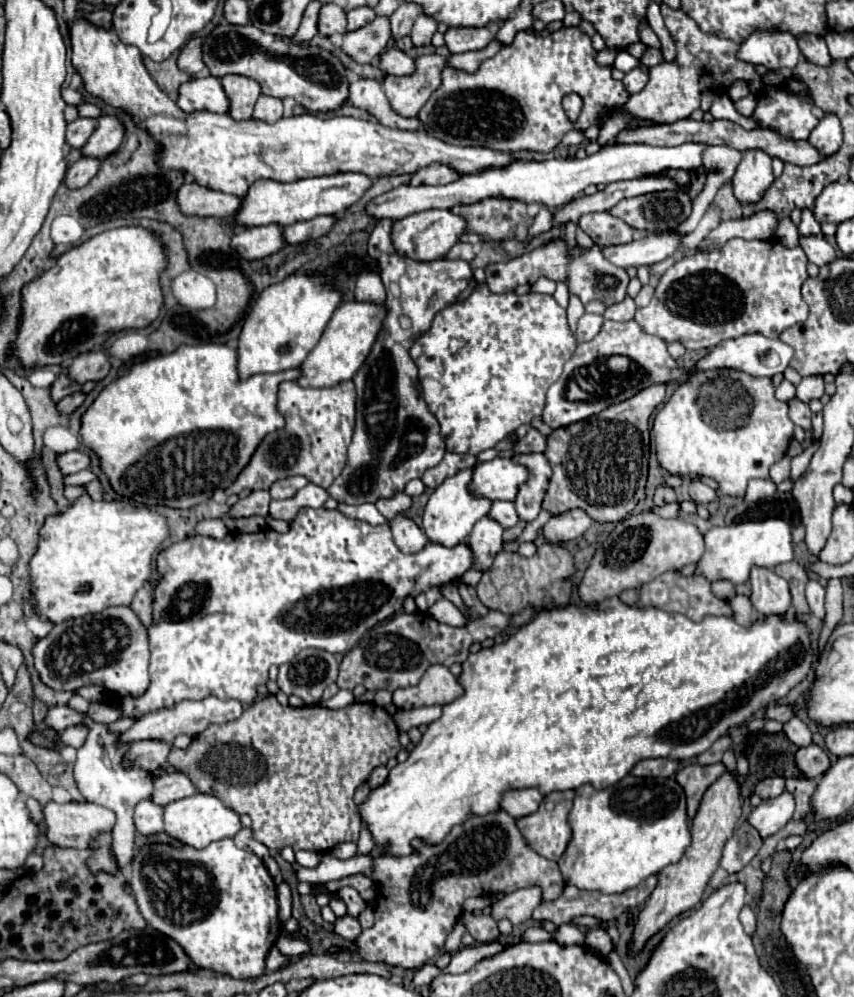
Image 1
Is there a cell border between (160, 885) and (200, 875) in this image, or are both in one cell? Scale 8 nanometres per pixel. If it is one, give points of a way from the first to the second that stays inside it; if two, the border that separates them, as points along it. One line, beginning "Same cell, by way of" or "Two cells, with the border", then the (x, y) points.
Same cell, by way of (162, 885), (184, 883)

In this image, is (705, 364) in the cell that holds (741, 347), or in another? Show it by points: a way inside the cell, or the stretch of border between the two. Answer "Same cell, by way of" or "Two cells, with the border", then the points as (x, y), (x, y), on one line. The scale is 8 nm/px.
Same cell, by way of (724, 354)

